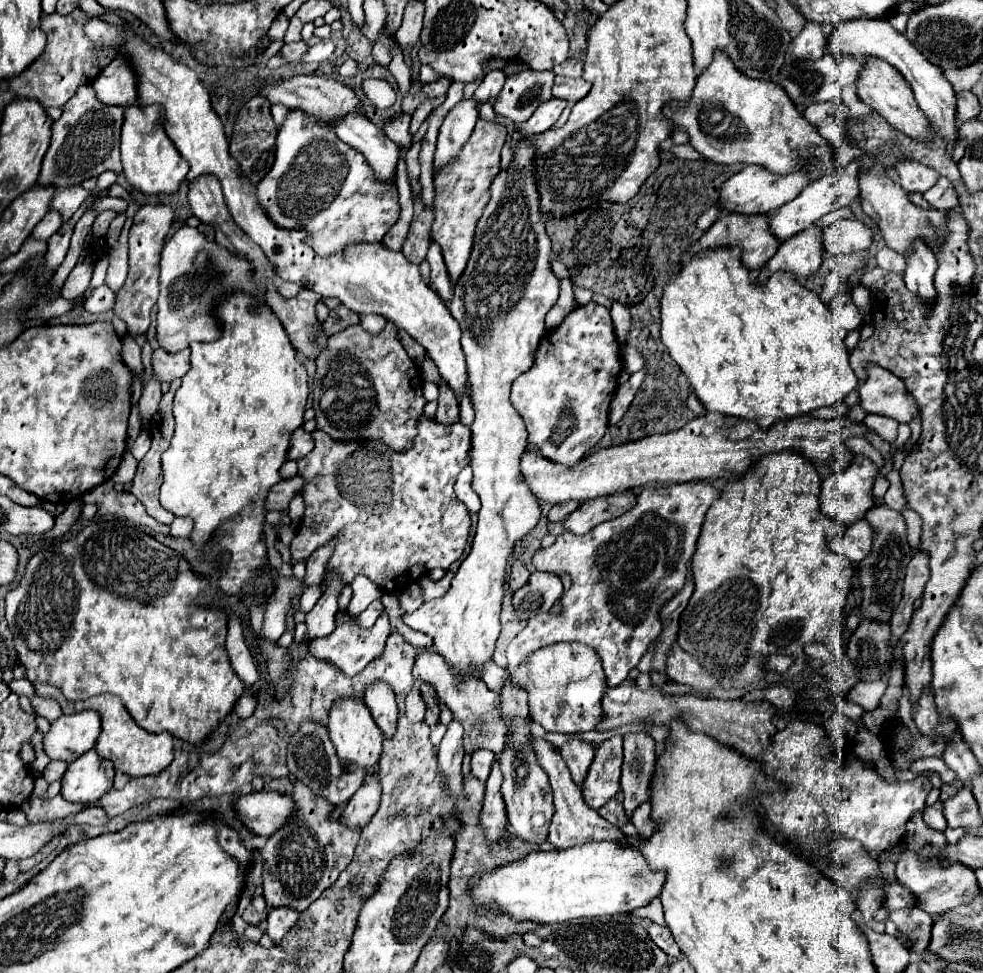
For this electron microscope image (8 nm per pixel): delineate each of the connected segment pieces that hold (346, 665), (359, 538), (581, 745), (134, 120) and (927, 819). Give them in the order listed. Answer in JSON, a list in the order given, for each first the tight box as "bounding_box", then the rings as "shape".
[{"bounding_box":[308,609,390,677],"shape":[[[340,609],[340,611],[336,613],[336,629],[334,629],[326,639],[314,639],[314,641],[308,645],[308,649],[310,649],[310,653],[312,653],[314,657],[326,659],[326,661],[334,663],[340,671],[344,671],[346,675],[352,677],[352,675],[360,673],[372,659],[378,659],[378,657],[382,655],[384,643],[386,643],[388,635],[390,635],[390,623],[386,610],[378,617],[378,621],[376,621],[376,625],[374,625],[372,629],[364,629],[364,627],[360,627],[360,625],[356,623],[356,619],[354,619],[348,611]]]},{"bounding_box":[290,417,472,593],"shape":[[[422,417],[418,423],[418,435],[412,447],[404,453],[396,453],[382,443],[338,443],[318,429],[312,437],[314,449],[298,459],[298,475],[304,479],[302,495],[306,501],[306,513],[290,547],[292,563],[308,559],[316,547],[338,537],[328,569],[340,571],[344,583],[350,583],[354,575],[362,573],[384,591],[394,593],[396,587],[408,587],[434,567],[448,569],[464,553],[472,519],[470,511],[466,511],[462,501],[454,495],[454,479],[460,469],[470,463],[472,433],[468,427],[460,423],[440,425]]]},{"bounding_box":[560,737,594,789],"shape":[[[570,737],[568,743],[560,747],[560,755],[564,757],[574,783],[582,789],[582,779],[586,779],[586,771],[590,769],[590,763],[594,761],[594,747],[586,741],[580,741],[578,737]]]},{"bounding_box":[122,105,188,195],"shape":[[[128,105],[124,111],[124,127],[122,127],[122,165],[126,181],[142,191],[144,195],[174,195],[180,189],[180,183],[188,175],[188,163],[182,159],[174,143],[166,137],[162,129],[162,107],[138,107]]]},{"bounding_box":[922,801,948,831],"shape":[[[936,801],[934,805],[926,807],[924,813],[922,813],[922,817],[924,817],[924,823],[926,823],[930,829],[946,831],[948,827],[946,819],[944,819],[944,815],[942,815],[942,801]]]}]

